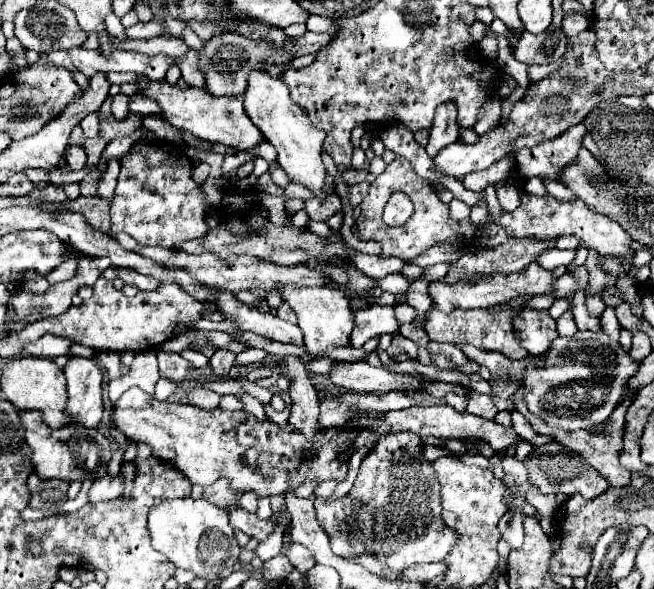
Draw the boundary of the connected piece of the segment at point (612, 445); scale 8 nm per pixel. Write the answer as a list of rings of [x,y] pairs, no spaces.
[[[635,390],[629,398],[620,403],[620,406],[612,412],[612,416],[610,416],[610,424],[606,426],[606,430],[604,432],[600,432],[600,434],[590,434],[588,430],[578,430],[578,432],[562,432],[560,428],[550,428],[550,426],[546,426],[542,420],[538,420],[538,418],[534,418],[534,414],[530,414],[528,410],[526,410],[526,404],[524,404],[524,400],[516,400],[516,406],[518,406],[518,412],[532,424],[532,428],[538,432],[538,434],[554,434],[554,438],[556,438],[556,442],[560,442],[562,446],[566,444],[570,450],[574,450],[576,454],[582,454],[582,458],[586,458],[586,462],[590,462],[614,488],[624,488],[624,486],[628,486],[630,484],[630,480],[632,480],[632,476],[630,476],[630,472],[626,470],[626,468],[622,468],[622,464],[620,464],[620,460],[618,460],[618,454],[620,454],[620,450],[622,450],[622,428],[624,428],[624,418],[626,418],[626,410],[630,408],[630,405],[633,403],[635,399],[635,394],[638,390]]]

